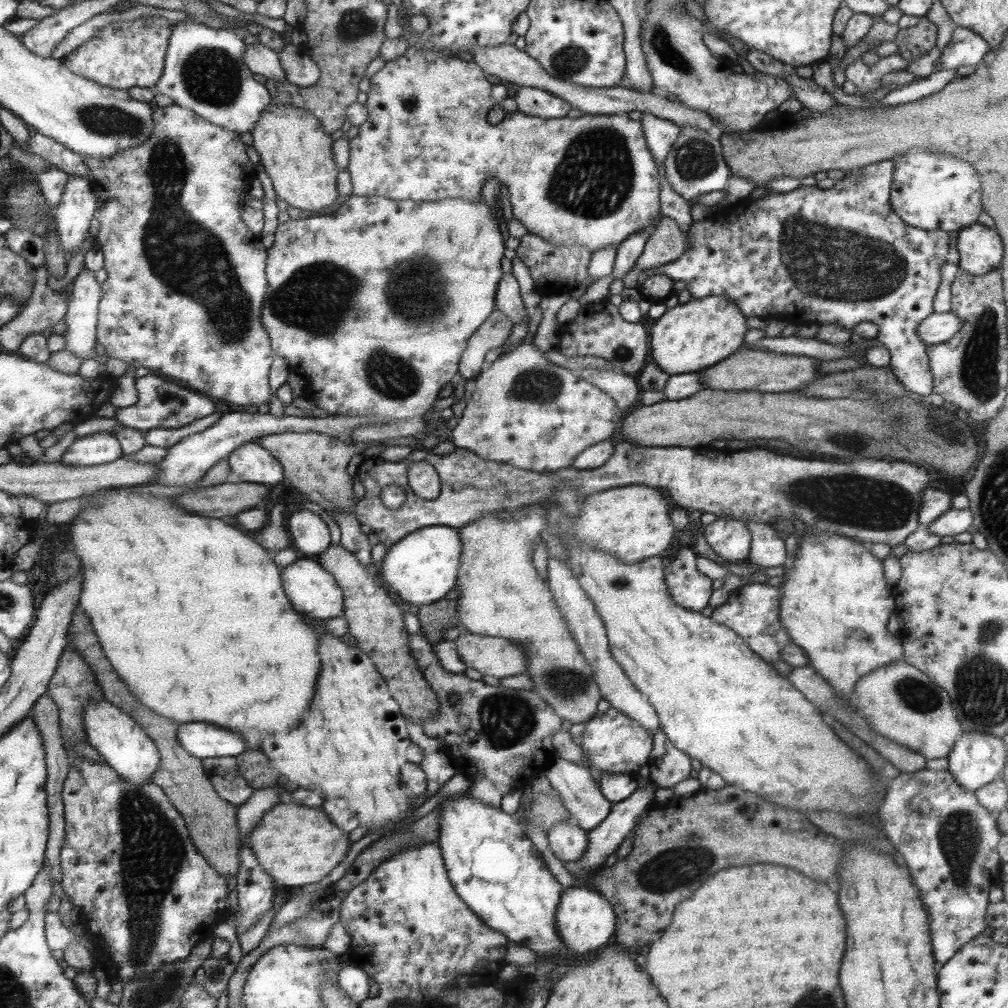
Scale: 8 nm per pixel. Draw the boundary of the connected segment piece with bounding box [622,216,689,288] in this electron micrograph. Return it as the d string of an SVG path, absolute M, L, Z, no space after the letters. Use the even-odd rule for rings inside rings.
M662 216L654 226L652 232L648 234L647 240L643 244L643 250L635 262L635 266L624 275L622 279L624 288L635 288L637 285L636 279L643 274L641 273L643 269L664 266L665 264L677 261L677 258L680 258L681 254L687 250L687 246L689 246L689 243L687 243L687 232L681 233L681 229L679 229L675 220L671 220L667 216Z

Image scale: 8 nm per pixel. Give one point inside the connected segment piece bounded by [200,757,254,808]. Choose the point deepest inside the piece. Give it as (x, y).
(223, 774)

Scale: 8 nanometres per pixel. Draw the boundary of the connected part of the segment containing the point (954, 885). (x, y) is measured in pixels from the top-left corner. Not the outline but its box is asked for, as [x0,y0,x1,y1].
[876,770,999,966]

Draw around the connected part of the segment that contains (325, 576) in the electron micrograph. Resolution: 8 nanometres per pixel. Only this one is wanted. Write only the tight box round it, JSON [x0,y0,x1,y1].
[281,558,345,621]

